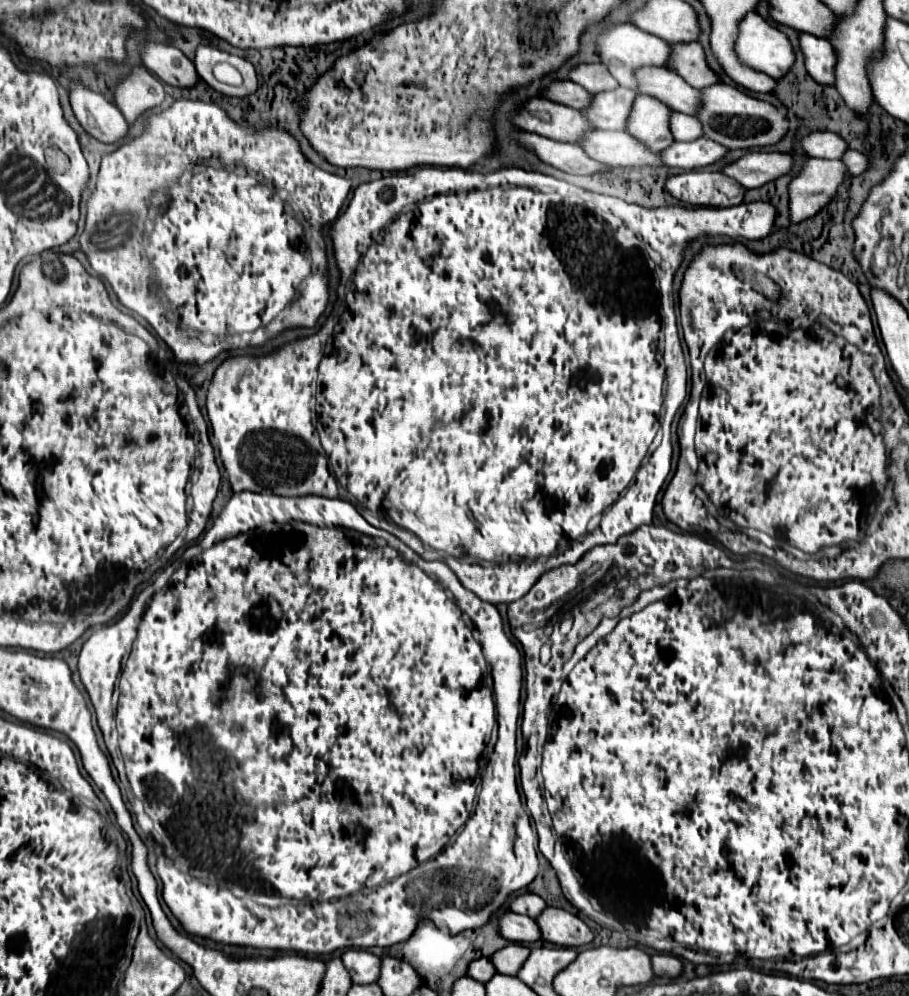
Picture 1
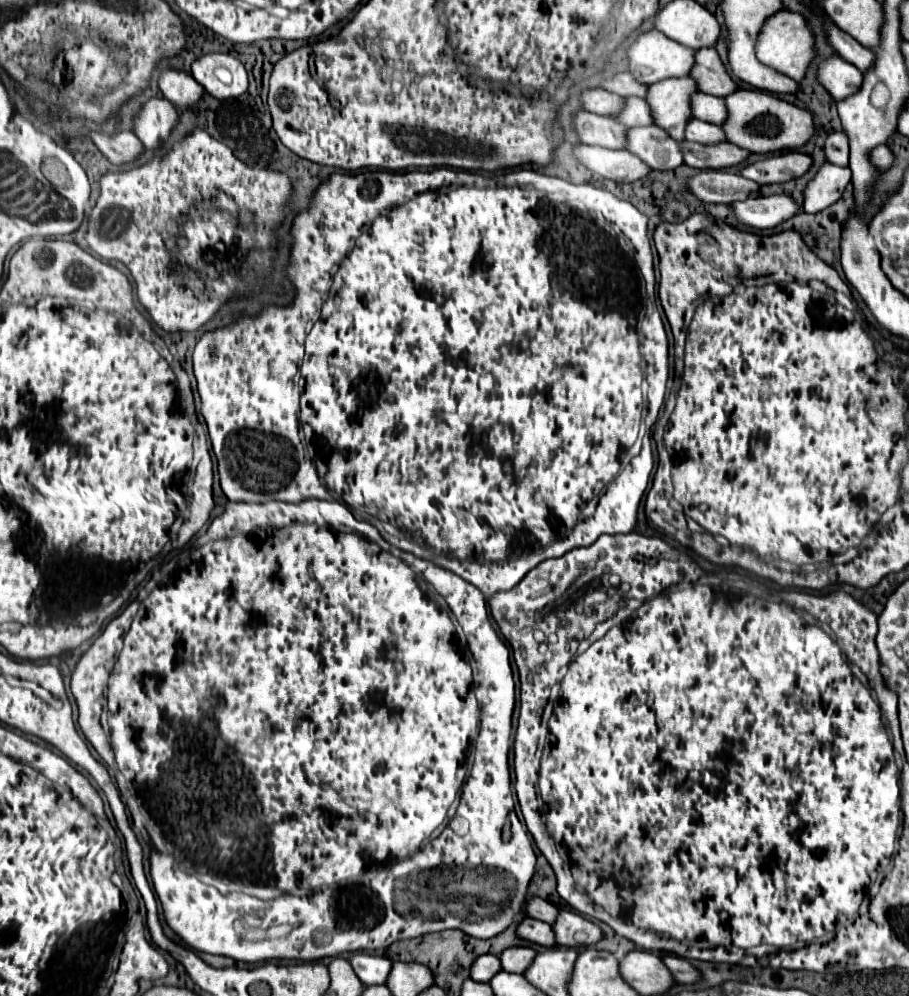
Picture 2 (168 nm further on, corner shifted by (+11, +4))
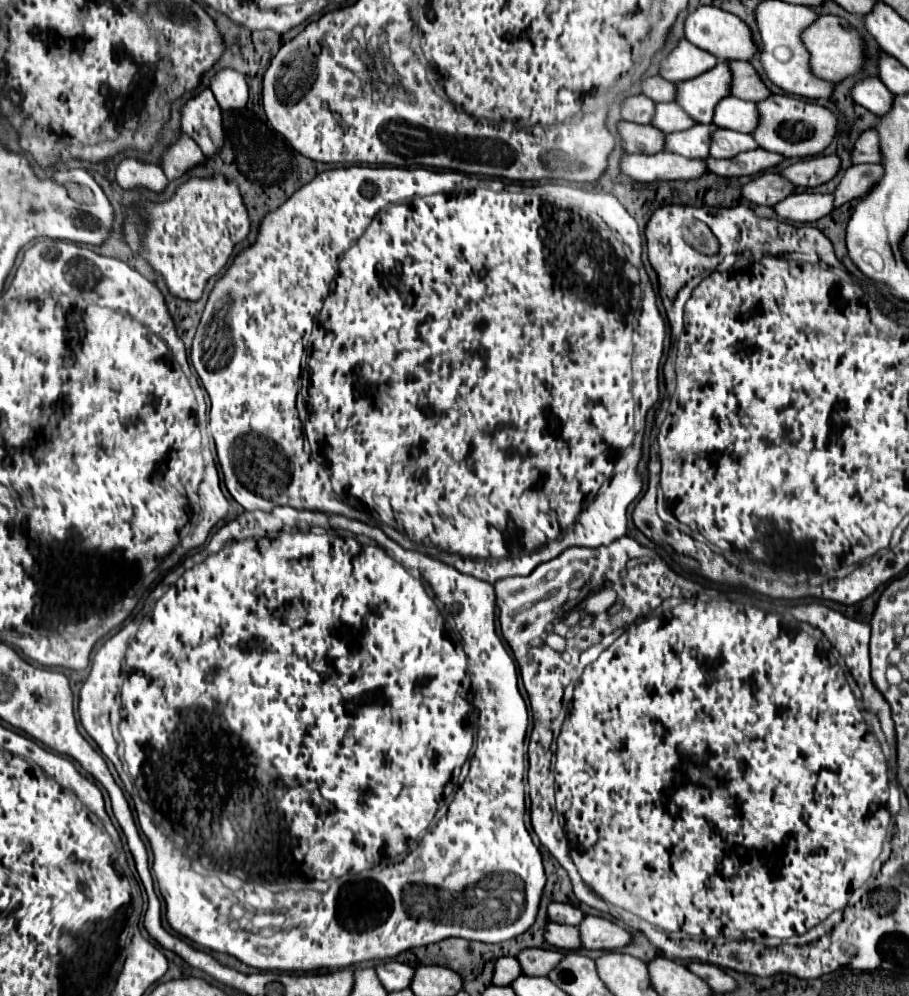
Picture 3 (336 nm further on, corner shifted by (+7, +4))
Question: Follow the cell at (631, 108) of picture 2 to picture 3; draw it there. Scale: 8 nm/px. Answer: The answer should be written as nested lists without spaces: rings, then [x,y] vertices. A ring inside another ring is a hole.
[[[658,103],[652,125],[660,127],[664,133],[684,131],[688,127],[694,127],[692,119],[688,119],[688,115],[684,115],[684,111],[680,111],[678,103]]]

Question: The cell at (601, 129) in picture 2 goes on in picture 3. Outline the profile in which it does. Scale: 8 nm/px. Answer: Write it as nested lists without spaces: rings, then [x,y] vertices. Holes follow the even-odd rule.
[[[622,121],[618,125],[624,149],[628,153],[644,153],[644,155],[654,155],[664,151],[664,131],[650,127],[650,125],[638,125],[638,123],[628,123]]]

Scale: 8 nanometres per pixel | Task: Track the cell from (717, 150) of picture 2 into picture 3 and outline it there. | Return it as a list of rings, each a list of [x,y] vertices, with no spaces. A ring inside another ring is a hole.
[[[754,149],[740,153],[736,159],[714,159],[708,157],[708,169],[720,177],[742,177],[742,175],[756,175],[770,167],[776,167],[784,161],[784,155],[768,153],[766,149]]]

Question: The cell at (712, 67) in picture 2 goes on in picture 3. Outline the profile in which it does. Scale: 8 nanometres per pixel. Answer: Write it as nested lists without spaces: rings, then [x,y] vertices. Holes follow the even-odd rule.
[[[730,61],[728,65],[730,65],[732,75],[734,75],[734,81],[732,81],[732,95],[734,97],[760,103],[760,101],[768,99],[768,95],[772,95],[770,89],[762,83],[760,75],[756,73],[756,69],[750,63]]]

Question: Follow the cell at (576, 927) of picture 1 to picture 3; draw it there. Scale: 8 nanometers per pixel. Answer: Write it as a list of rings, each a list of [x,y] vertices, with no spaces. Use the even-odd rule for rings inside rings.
[[[584,917],[584,921],[580,923],[580,935],[582,935],[582,947],[602,951],[622,949],[634,941],[630,931],[602,917]]]

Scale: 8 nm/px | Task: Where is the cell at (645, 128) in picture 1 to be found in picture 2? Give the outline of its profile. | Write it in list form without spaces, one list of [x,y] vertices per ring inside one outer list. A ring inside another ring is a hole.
[[[690,77],[664,79],[648,85],[646,103],[650,107],[656,127],[668,131],[676,141],[684,139],[684,123],[690,115],[690,95],[696,91],[696,83]]]

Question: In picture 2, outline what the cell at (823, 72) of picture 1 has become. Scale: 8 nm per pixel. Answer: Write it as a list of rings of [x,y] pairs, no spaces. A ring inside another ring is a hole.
[[[830,55],[820,59],[816,81],[834,97],[844,99],[846,95],[852,95],[862,81],[862,71],[854,67],[852,63],[844,61],[838,55]]]

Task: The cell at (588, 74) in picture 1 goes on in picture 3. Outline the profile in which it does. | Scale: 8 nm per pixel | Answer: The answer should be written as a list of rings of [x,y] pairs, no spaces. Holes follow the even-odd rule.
[[[650,77],[642,81],[642,91],[646,97],[654,99],[656,103],[660,101],[674,101],[676,99],[676,83],[666,81],[662,77]]]

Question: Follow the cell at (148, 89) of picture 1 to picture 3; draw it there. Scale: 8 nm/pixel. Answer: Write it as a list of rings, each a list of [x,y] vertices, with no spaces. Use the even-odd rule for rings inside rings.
[[[182,133],[182,137],[164,153],[162,169],[166,177],[174,181],[184,173],[188,173],[190,169],[194,169],[196,165],[204,165],[204,163],[206,163],[206,157],[198,149],[196,141],[192,141],[186,133]]]

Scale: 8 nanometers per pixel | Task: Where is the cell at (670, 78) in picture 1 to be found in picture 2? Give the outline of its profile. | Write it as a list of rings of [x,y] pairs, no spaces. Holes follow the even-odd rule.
[[[696,91],[692,93],[690,97],[690,111],[692,111],[692,117],[696,119],[702,119],[706,123],[724,123],[726,119],[726,107],[724,107],[724,101],[720,97],[714,97],[714,95],[706,95],[702,91]]]

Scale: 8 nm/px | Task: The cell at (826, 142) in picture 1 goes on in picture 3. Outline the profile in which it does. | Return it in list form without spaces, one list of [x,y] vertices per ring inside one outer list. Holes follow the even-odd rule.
[[[876,129],[864,131],[852,151],[854,163],[880,163],[880,141]]]

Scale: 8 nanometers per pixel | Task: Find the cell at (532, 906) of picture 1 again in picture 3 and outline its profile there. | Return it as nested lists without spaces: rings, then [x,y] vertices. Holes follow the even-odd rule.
[[[550,903],[548,917],[554,923],[566,923],[566,925],[580,925],[580,919],[584,919],[584,913],[570,905],[570,903]]]

